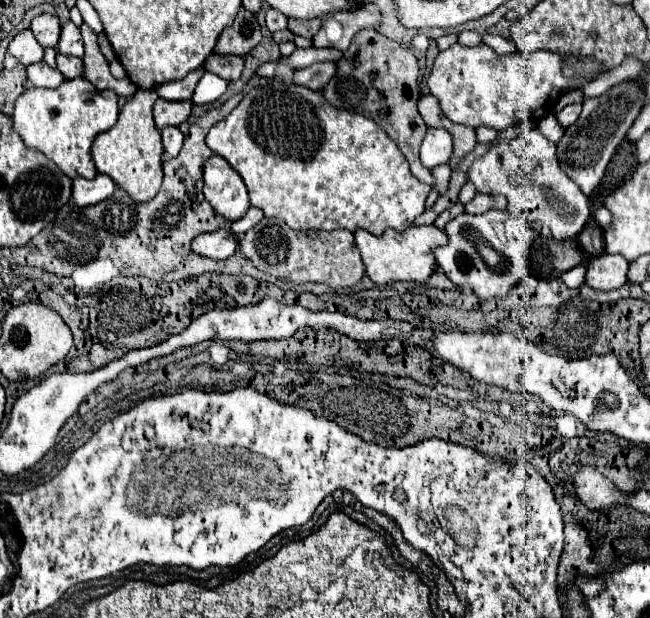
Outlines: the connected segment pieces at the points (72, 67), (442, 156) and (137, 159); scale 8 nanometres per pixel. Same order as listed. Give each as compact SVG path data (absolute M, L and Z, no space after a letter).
M56 54L56 62L58 62L58 70L64 74L64 78L72 80L72 78L82 76L82 70L84 70L84 68L82 68L82 60L80 60L80 58Z
M428 128L420 144L420 160L426 168L446 164L452 156L452 136L440 128Z
M138 90L122 106L118 124L106 132L100 132L92 144L92 158L100 174L108 174L120 188L124 188L136 202L148 202L162 184L162 140L160 130L152 118L152 104L156 100L154 90Z

